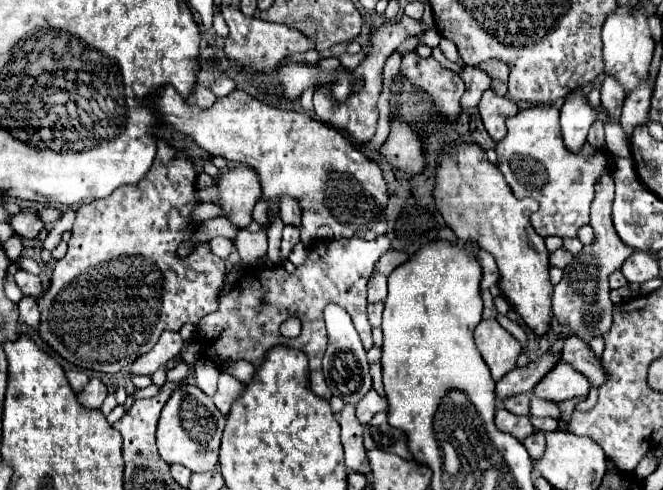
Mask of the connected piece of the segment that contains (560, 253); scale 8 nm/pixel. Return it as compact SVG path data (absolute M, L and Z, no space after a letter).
M560 247L558 251L550 253L550 267L560 267L560 269L564 269L564 267L572 261L572 257L574 257L574 255L572 255L568 249Z

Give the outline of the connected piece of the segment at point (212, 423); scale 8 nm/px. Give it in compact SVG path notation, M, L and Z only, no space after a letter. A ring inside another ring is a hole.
M178 383L170 399L166 401L160 421L158 421L158 451L160 457L166 463L180 463L188 467L190 471L210 471L218 465L218 449L220 449L220 437L224 429L224 415L216 409L212 399L202 393L196 385Z

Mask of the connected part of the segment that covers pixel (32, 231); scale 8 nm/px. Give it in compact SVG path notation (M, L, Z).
M24 209L24 211L16 213L16 215L10 215L8 223L24 239L36 239L38 233L46 227L44 221L40 219L38 211L34 211L34 209Z

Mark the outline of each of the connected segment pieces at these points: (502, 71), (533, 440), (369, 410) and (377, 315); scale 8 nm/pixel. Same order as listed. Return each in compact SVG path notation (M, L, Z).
M488 59L488 61L482 61L478 67L480 67L482 71L486 71L492 79L500 79L502 83L508 81L508 73L510 73L510 69L508 69L508 63L504 63L504 61Z
M540 431L540 433L536 433L536 435L526 437L522 443L524 443L524 447L528 449L528 453L530 453L530 457L532 457L532 459L540 459L540 455L544 455L546 441L544 441L544 433L542 433L542 431Z
M370 389L370 391L362 397L362 401L356 405L356 417L358 417L360 423L366 425L378 411L386 411L386 409L388 409L386 399L382 399L374 389Z
M384 303L368 305L368 317L370 317L370 325L372 325L372 327L380 327L380 321L382 321L382 309L384 309Z

